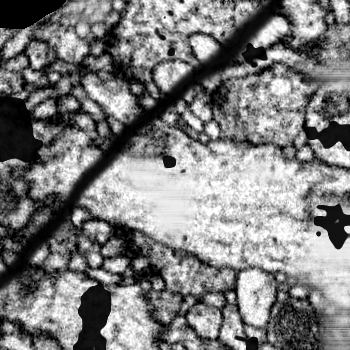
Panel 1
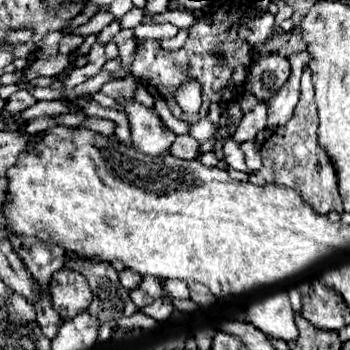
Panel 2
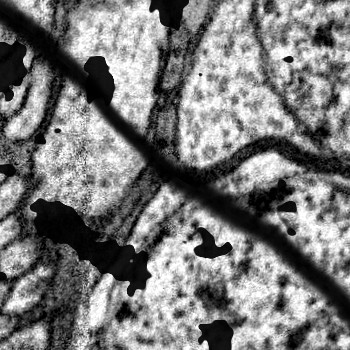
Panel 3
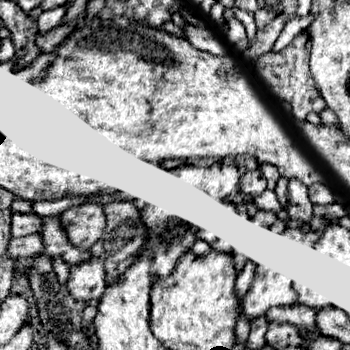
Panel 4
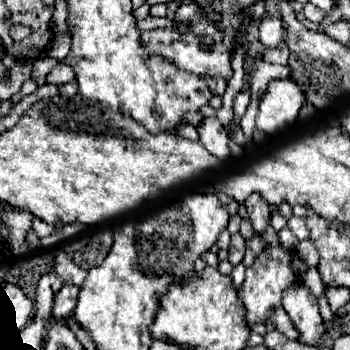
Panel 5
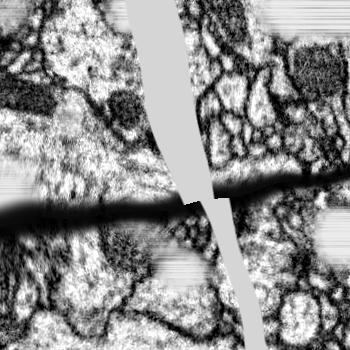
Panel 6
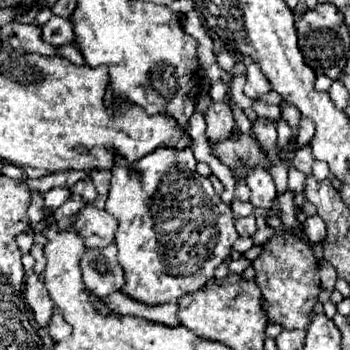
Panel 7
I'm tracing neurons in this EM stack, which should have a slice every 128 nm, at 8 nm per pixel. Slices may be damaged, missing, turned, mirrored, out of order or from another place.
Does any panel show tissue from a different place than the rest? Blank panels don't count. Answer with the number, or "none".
3

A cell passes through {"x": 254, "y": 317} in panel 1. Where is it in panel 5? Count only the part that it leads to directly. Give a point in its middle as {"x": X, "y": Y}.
{"x": 302, "y": 306}

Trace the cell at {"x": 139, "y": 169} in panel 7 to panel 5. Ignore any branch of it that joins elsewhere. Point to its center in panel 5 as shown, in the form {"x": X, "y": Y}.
{"x": 116, "y": 301}

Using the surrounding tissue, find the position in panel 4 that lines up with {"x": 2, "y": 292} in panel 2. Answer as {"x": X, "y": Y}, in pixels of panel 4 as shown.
{"x": 12, "y": 234}

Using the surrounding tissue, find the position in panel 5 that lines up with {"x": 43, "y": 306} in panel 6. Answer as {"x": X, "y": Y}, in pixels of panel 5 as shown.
{"x": 79, "y": 313}

